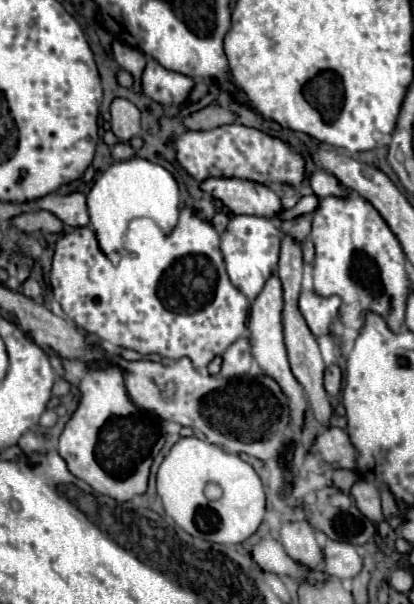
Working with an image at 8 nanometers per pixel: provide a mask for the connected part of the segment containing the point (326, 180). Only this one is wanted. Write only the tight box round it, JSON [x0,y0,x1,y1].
[310,170,348,198]

